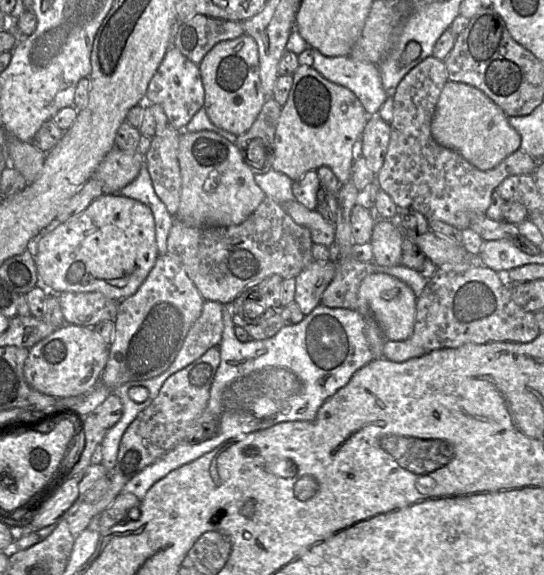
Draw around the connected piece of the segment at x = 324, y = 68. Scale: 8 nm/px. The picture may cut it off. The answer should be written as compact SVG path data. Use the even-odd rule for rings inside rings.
M311 48L312 67L326 80L352 91L369 116L377 115L386 95L377 65L350 56L326 57Z

